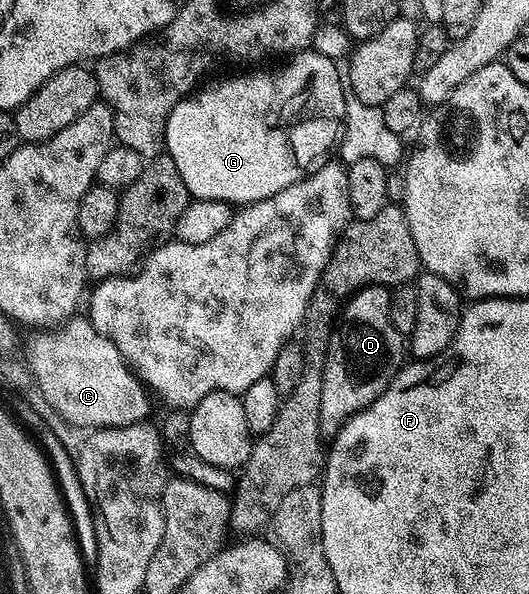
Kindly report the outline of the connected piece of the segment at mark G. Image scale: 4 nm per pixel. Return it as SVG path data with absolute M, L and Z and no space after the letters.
M312 50L296 53L284 61L282 68L273 68L270 72L253 72L257 70L245 70L242 76L233 76L230 80L221 80L210 88L202 87L192 94L185 96L171 110L167 118L167 130L165 131L164 151L175 162L175 170L179 170L179 178L187 186L190 197L195 200L222 200L230 206L244 206L254 204L263 198L271 198L271 194L279 194L279 190L287 190L295 182L307 178L315 170L319 170L327 162L329 151L334 151L339 137L343 131L345 122L345 97L347 95L346 85L343 83L343 72L339 69L338 61L331 58L323 58L323 54Z

